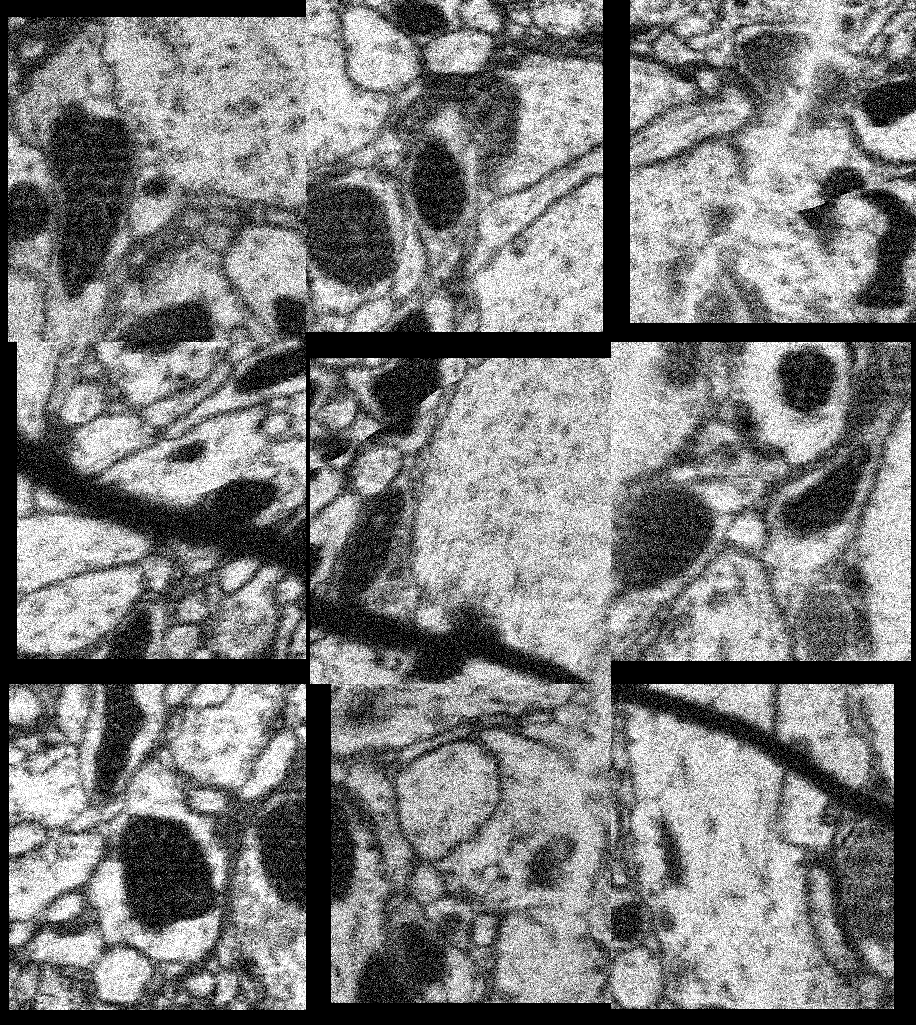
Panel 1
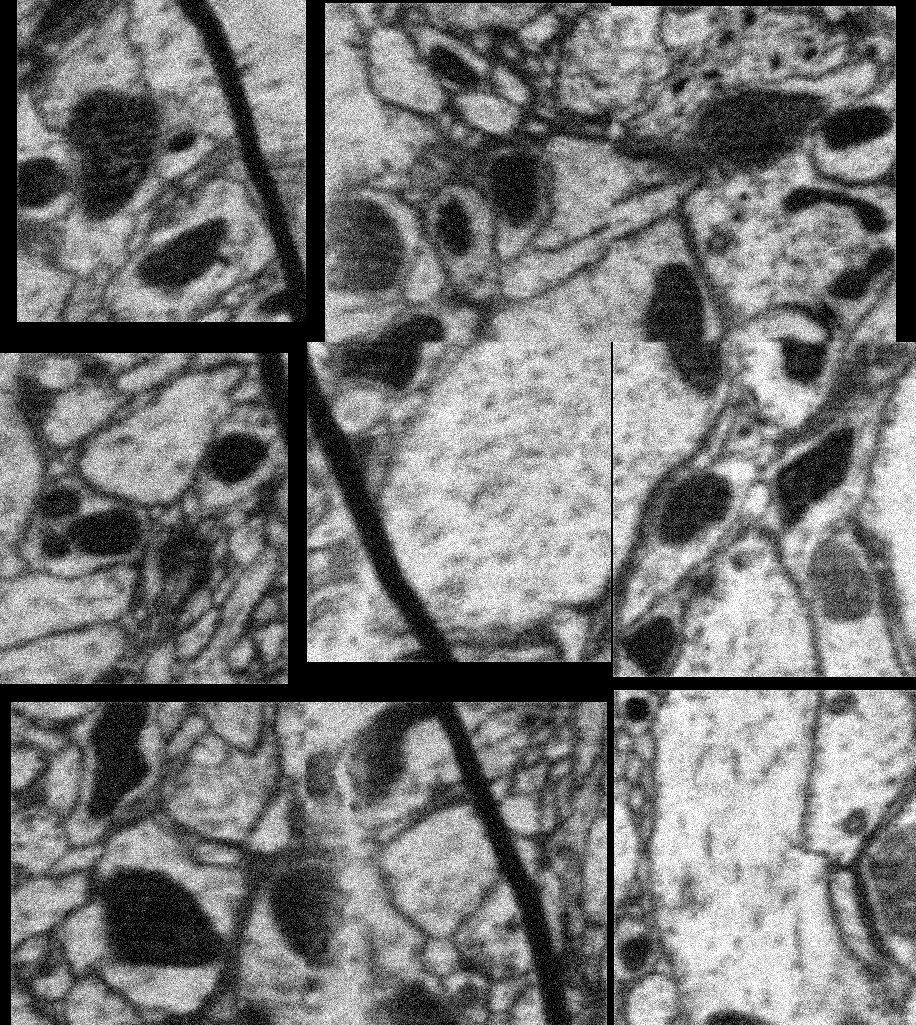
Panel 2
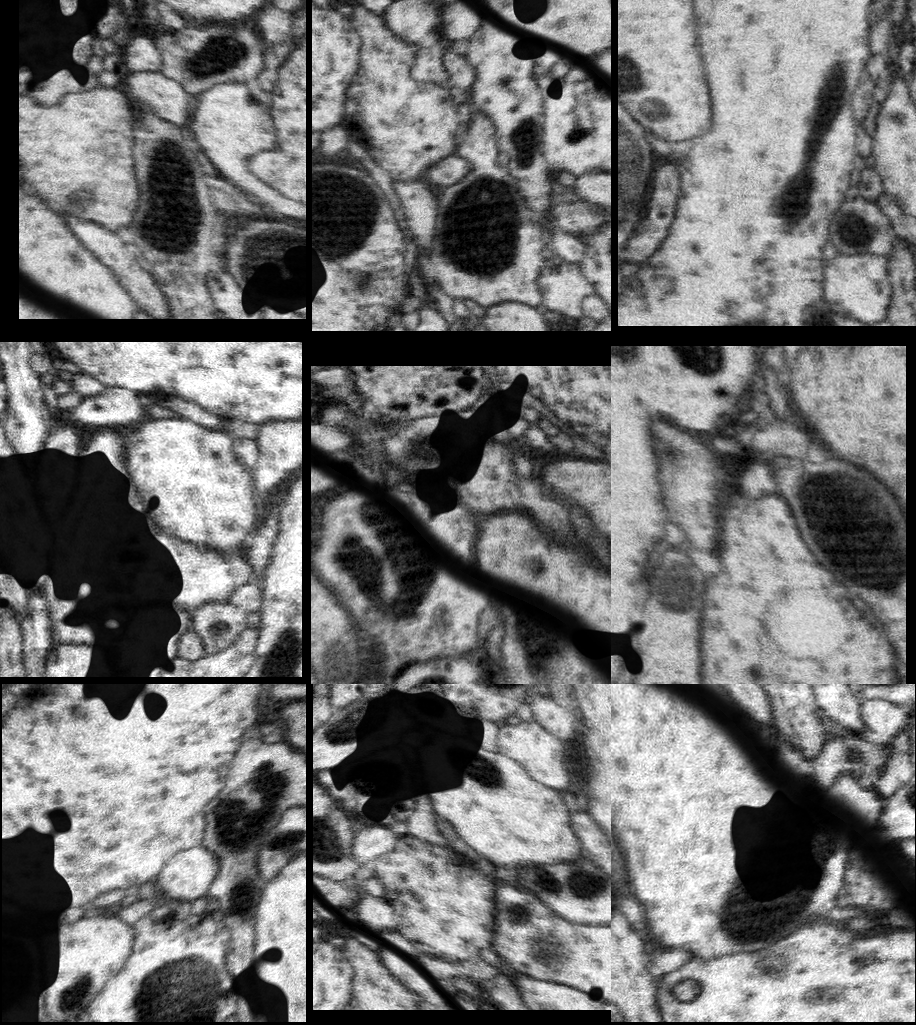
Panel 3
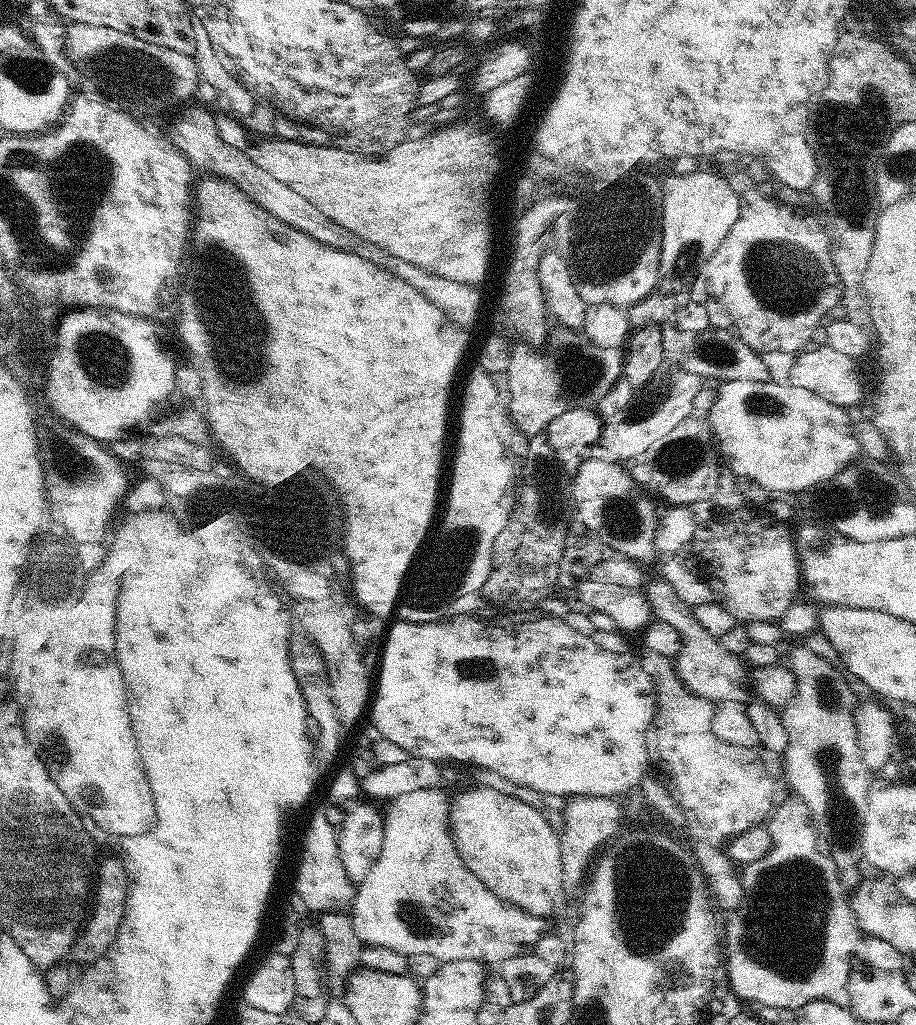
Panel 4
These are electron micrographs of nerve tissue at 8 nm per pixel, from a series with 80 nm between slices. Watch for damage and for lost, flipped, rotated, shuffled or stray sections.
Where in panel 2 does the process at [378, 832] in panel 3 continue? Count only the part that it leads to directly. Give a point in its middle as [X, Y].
[247, 543]

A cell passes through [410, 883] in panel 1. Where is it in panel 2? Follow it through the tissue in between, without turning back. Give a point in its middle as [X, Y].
[438, 958]

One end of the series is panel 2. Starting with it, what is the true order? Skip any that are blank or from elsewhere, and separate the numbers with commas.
2, 1, 4, 3

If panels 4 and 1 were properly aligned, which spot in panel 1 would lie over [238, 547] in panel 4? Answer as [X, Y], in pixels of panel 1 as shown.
[695, 592]

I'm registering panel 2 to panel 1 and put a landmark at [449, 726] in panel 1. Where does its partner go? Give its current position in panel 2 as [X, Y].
[443, 794]

